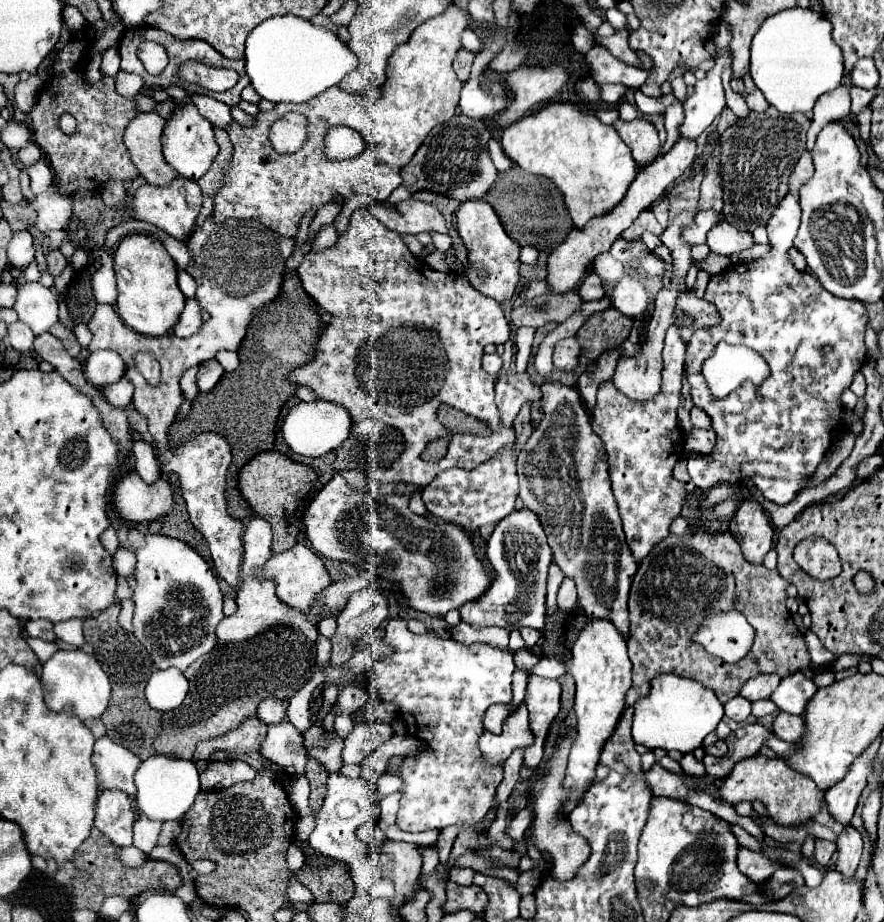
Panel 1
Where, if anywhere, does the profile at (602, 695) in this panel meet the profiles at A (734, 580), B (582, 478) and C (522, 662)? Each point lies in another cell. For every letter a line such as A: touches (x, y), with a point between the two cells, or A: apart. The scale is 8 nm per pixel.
A: touches (624, 700)
B: touches (612, 624)
C: touches (536, 665)

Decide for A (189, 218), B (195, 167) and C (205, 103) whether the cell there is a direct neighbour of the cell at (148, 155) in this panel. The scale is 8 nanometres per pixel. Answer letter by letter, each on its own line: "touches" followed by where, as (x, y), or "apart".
A: touches (161, 185)
B: touches (162, 151)
C: apart

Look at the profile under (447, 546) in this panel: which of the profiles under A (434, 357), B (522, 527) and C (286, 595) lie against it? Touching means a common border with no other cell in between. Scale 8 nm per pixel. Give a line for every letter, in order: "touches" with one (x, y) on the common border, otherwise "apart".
A: touches (396, 491)
B: touches (479, 594)
C: touches (317, 553)

